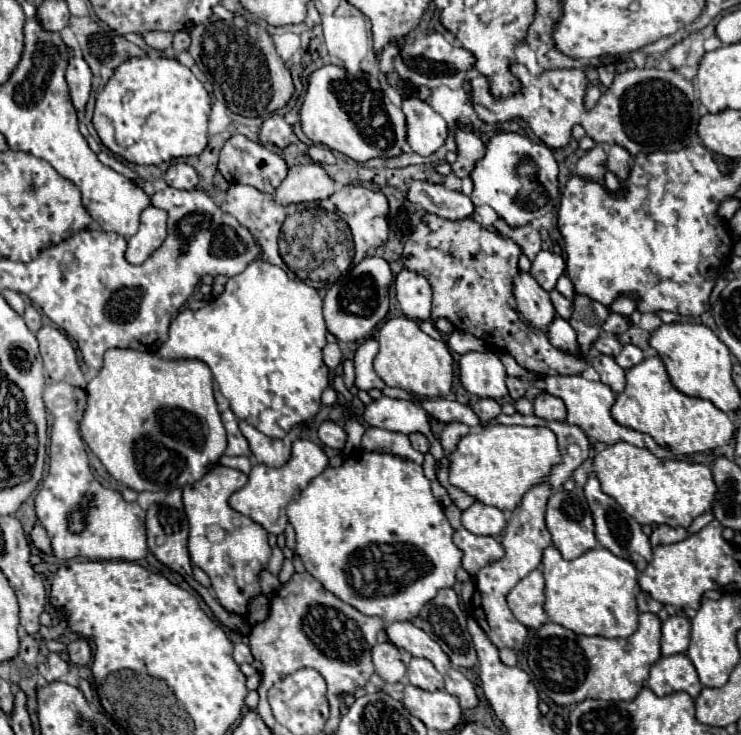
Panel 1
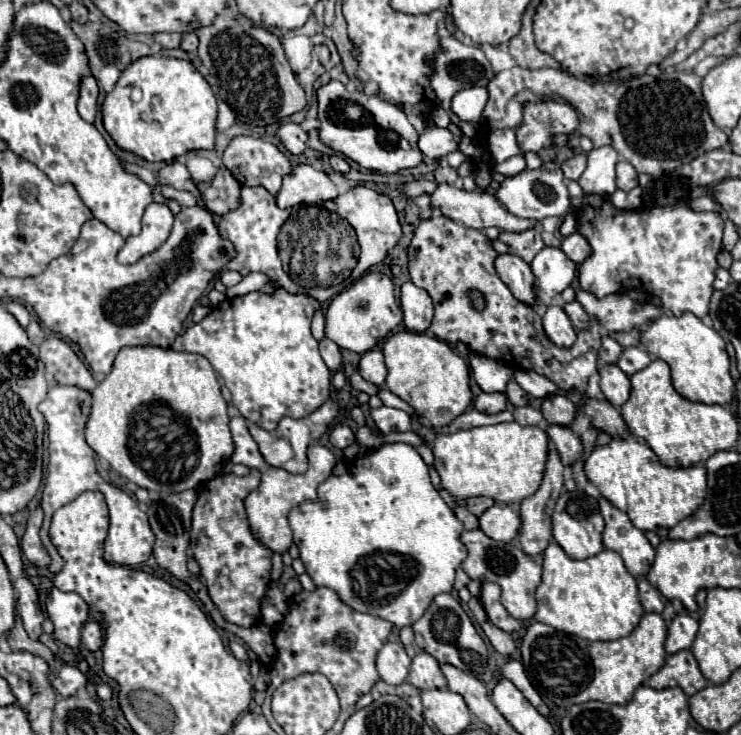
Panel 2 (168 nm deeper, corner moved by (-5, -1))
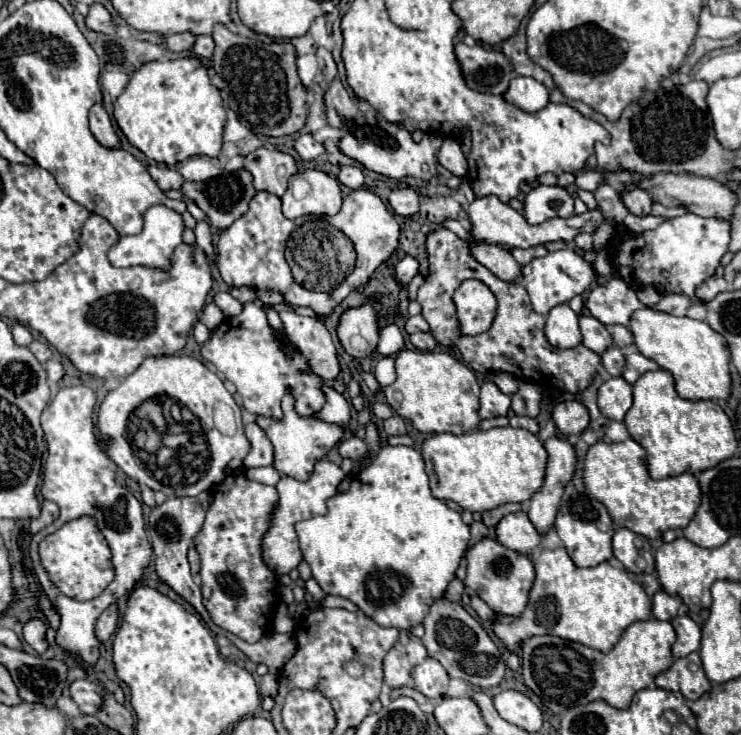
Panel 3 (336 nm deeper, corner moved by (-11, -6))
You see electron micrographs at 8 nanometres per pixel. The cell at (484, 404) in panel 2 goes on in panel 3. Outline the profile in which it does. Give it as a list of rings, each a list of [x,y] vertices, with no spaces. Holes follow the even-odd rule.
[[[485,380],[481,386],[481,408],[479,416],[481,418],[495,418],[495,416],[507,416],[511,408],[511,398],[503,394],[493,382]]]

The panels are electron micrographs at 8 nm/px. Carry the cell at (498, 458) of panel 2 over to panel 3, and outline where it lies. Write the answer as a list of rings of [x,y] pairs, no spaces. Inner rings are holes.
[[[491,428],[491,430],[473,430],[465,434],[435,434],[421,444],[421,454],[427,462],[427,474],[431,492],[439,500],[453,500],[465,510],[485,512],[497,508],[505,502],[527,502],[543,484],[547,450],[543,442],[523,428]]]

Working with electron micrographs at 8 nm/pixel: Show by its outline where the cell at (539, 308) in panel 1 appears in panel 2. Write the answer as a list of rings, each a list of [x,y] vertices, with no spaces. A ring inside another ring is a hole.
[[[501,253],[495,257],[495,269],[501,281],[511,289],[511,293],[529,305],[535,305],[535,293],[533,293],[533,273],[531,267],[513,253]]]

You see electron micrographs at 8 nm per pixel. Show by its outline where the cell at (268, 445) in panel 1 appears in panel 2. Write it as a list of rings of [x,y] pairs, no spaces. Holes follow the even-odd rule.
[[[329,399],[317,411],[313,411],[311,415],[307,415],[303,419],[282,418],[278,423],[278,427],[273,431],[265,431],[265,429],[257,427],[255,423],[251,423],[249,425],[249,433],[257,441],[259,451],[261,451],[263,459],[269,465],[283,467],[289,473],[305,473],[307,471],[307,447],[309,447],[309,443],[319,441],[319,437],[329,429],[329,425],[331,425],[331,421],[335,419],[337,413],[339,413],[339,405]]]

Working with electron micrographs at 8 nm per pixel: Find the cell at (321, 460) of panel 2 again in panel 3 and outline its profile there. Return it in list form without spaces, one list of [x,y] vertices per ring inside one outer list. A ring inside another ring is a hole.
[[[323,458],[315,464],[315,470],[307,482],[299,482],[295,478],[281,476],[281,480],[275,486],[279,492],[279,502],[271,514],[269,530],[263,536],[263,560],[275,574],[287,574],[293,568],[297,568],[297,564],[301,562],[301,550],[299,550],[299,542],[297,542],[297,534],[295,534],[295,524],[299,520],[305,520],[305,518],[317,516],[317,514],[327,514],[325,502],[327,502],[327,498],[331,498],[337,492],[337,486],[343,478],[345,478],[343,470],[327,458]]]

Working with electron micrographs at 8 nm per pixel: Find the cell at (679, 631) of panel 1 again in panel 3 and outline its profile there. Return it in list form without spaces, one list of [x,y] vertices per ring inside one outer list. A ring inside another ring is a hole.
[[[675,616],[671,624],[677,634],[677,642],[671,648],[673,656],[683,658],[691,652],[697,652],[701,646],[701,628],[697,626],[697,622],[693,622],[689,616]]]

